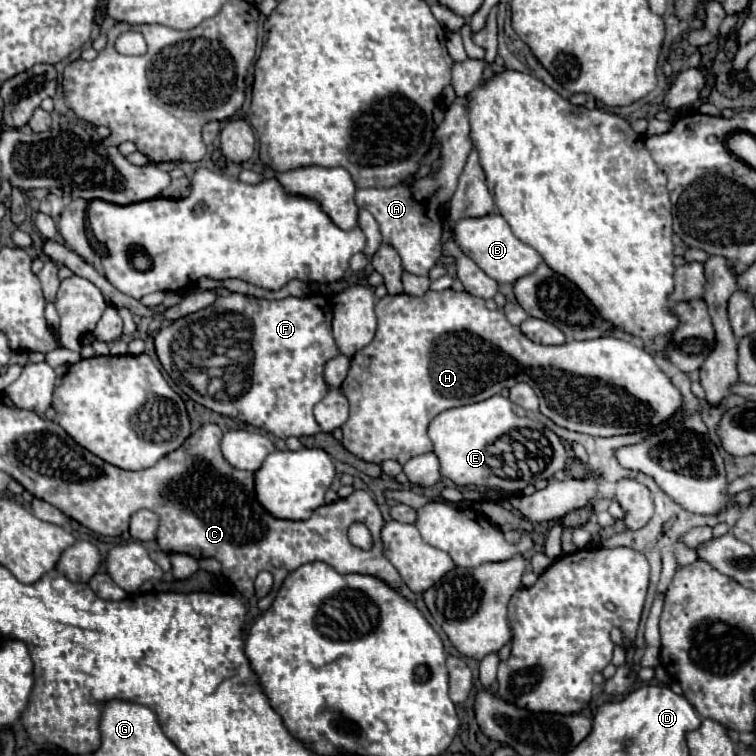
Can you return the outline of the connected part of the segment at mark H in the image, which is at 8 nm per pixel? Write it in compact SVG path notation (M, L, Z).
M452 288L450 290L442 290L442 292L432 292L428 290L422 298L418 296L408 296L408 294L398 294L398 296L384 296L378 300L376 304L376 316L378 316L378 330L376 330L376 336L374 340L362 350L358 352L354 358L352 358L352 366L350 366L350 372L342 384L342 390L346 392L348 400L350 400L350 418L348 422L342 426L342 432L344 432L344 438L342 438L342 444L346 450L350 450L354 456L366 460L366 462L374 462L374 464L382 464L384 460L396 460L400 464L406 464L406 460L418 456L418 454L426 454L426 452L432 452L432 442L428 438L428 424L432 418L436 418L440 412L448 410L448 408L456 408L456 406L462 406L462 404L472 404L472 402L478 402L478 400L486 400L494 394L500 394L502 388L512 388L514 384L518 382L528 382L536 396L540 398L540 412L544 416L548 416L552 422L556 422L558 426L562 428L568 428L568 430L574 430L574 432L582 432L582 434L590 434L590 436L618 436L618 434L634 434L634 432L642 432L650 426L660 426L664 424L668 418L672 418L676 412L682 410L684 406L684 400L682 400L682 394L678 392L678 388L670 382L670 378L662 372L658 360L642 346L636 346L632 342L624 342L620 338L614 338L614 336L602 336L602 338L596 338L596 340L584 340L584 342L566 342L566 344L560 344L560 346L544 346L544 344L536 344L532 340L528 340L520 328L512 326L504 312L496 310L488 310L484 300L478 298L478 296L472 296L468 292L454 292Z

